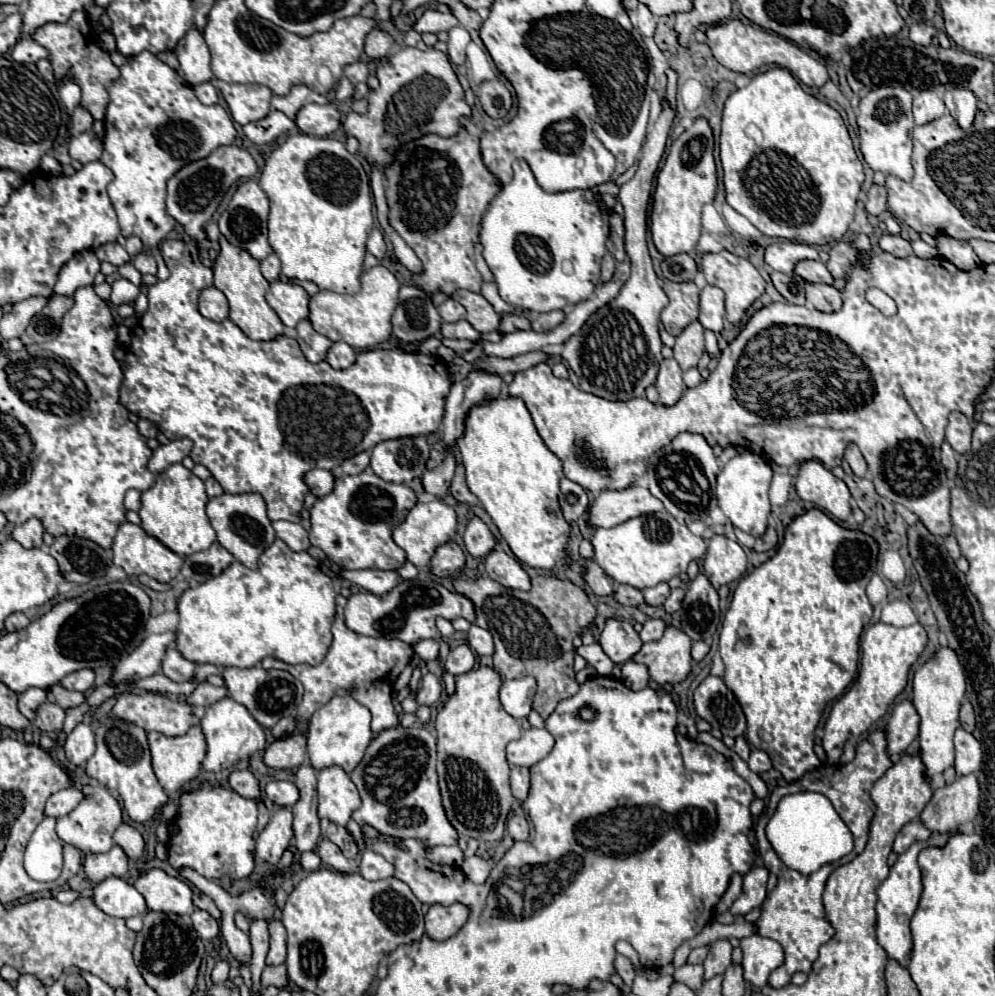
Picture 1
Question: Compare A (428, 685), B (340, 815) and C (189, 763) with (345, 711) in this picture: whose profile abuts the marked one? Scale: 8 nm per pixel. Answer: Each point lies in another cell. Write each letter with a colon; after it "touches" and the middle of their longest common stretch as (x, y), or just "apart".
A: apart
B: touches (335, 765)
C: apart

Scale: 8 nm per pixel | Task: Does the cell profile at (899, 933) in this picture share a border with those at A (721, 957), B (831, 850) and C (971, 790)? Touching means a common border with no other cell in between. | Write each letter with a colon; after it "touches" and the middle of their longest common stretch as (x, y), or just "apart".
A: apart
B: apart
C: touches (941, 833)

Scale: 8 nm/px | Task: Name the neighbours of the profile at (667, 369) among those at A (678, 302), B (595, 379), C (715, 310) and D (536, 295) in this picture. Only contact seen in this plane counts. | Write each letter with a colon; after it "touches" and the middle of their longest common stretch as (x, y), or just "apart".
A: apart
B: touches (658, 371)
C: apart
D: apart

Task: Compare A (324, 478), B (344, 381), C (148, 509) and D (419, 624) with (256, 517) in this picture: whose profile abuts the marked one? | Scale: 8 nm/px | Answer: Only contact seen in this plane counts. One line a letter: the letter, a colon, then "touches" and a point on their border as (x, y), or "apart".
A: apart
B: touches (258, 496)
C: touches (209, 520)
D: apart

